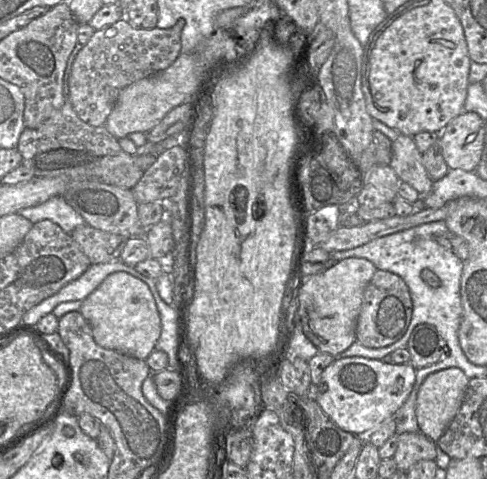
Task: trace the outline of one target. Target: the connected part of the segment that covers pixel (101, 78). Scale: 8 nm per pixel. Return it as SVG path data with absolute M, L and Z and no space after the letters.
M123 17L114 24L95 30L90 40L77 54L69 77L68 100L78 117L91 126L104 125L118 100L120 92L125 87L166 69L175 61L181 51L180 33L183 25L184 21L179 20L172 28L144 29L133 26L126 17Z

